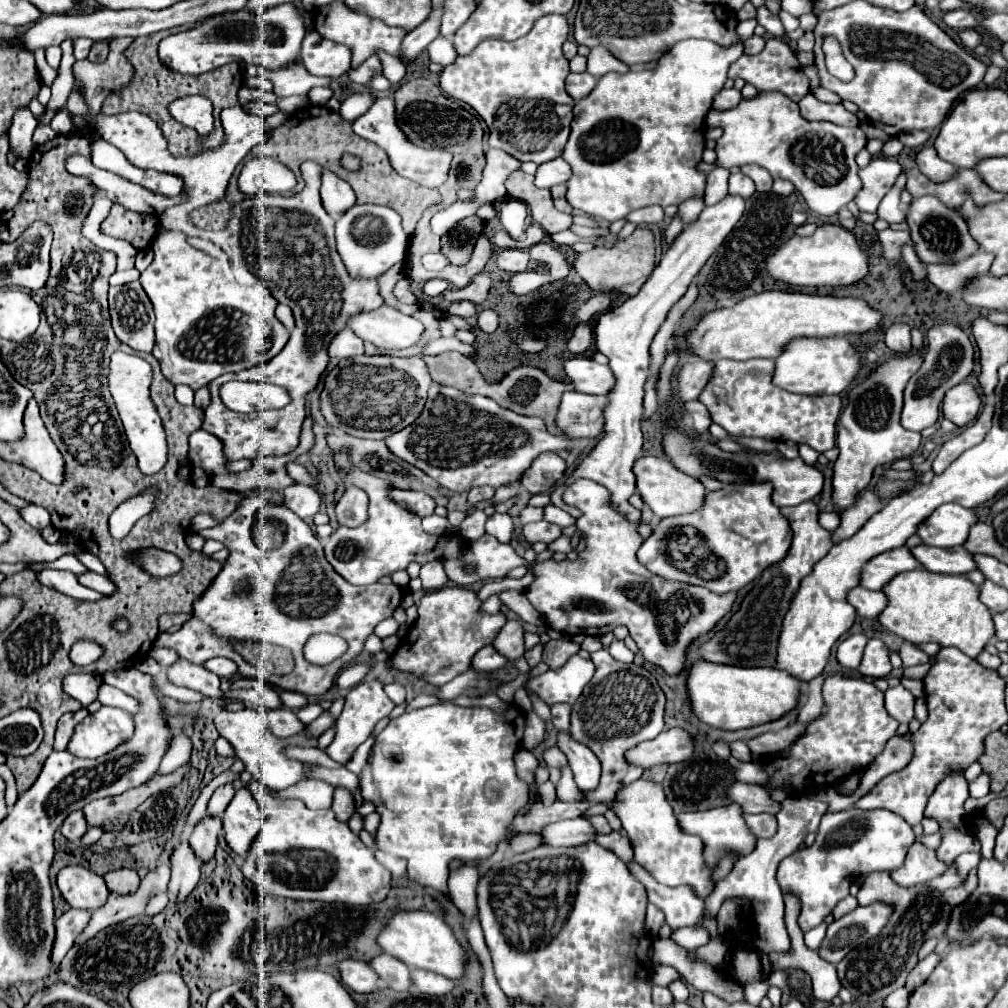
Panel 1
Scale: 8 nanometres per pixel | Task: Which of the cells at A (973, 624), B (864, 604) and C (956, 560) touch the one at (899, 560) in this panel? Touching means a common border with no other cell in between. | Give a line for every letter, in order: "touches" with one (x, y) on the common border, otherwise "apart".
A: touches (896, 574)
B: touches (869, 589)
C: touches (914, 556)

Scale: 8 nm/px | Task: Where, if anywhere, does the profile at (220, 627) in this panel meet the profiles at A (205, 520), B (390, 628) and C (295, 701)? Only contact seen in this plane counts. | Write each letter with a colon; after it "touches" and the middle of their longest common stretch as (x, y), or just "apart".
A: touches (209, 527)
B: touches (381, 621)
C: touches (296, 692)

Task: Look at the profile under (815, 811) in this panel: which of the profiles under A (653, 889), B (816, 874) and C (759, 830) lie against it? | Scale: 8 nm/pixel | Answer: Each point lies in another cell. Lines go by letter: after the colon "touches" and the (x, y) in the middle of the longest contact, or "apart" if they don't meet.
A: touches (704, 907)
B: touches (777, 870)
C: touches (772, 834)

